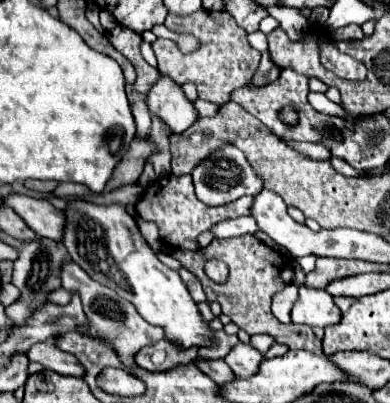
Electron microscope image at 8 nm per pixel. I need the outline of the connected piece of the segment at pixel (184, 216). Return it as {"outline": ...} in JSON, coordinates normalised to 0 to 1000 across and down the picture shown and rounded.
{"outline":[[[428,434],[428,439],[397,449],[392,459],[382,459],[372,469],[362,499],[351,504],[351,529],[362,533],[362,543],[392,548],[408,563],[408,588],[433,613],[510,623],[515,613],[505,603],[505,588],[521,573],[541,568],[562,548],[577,548],[577,543],[592,543],[592,538],[613,538],[613,533],[644,533],[644,509],[649,509],[649,489],[623,489],[623,494],[613,494],[603,504],[587,504],[587,509],[531,514],[526,504],[515,504],[500,489],[490,434],[469,434],[469,439]]]}

